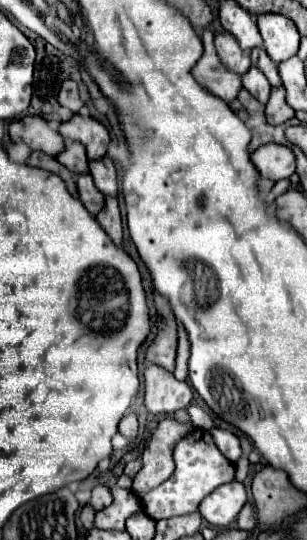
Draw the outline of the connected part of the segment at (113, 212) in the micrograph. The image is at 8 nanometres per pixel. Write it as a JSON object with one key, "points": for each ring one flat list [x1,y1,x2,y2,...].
{"points":[[108,196,106,206,100,210,96,220,106,230,106,234,110,234,112,242,120,248,122,246,122,216,120,216,120,208,118,208,118,200]]}

